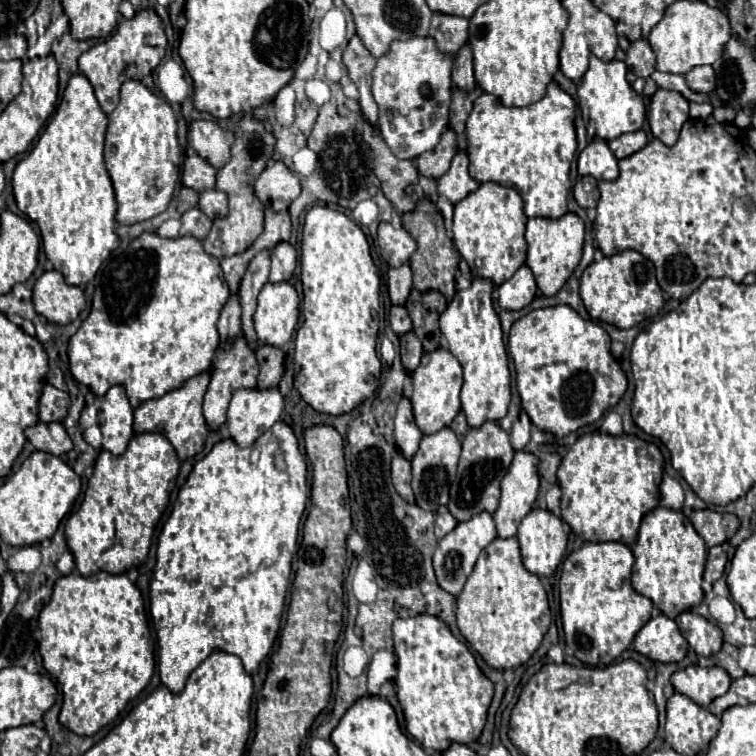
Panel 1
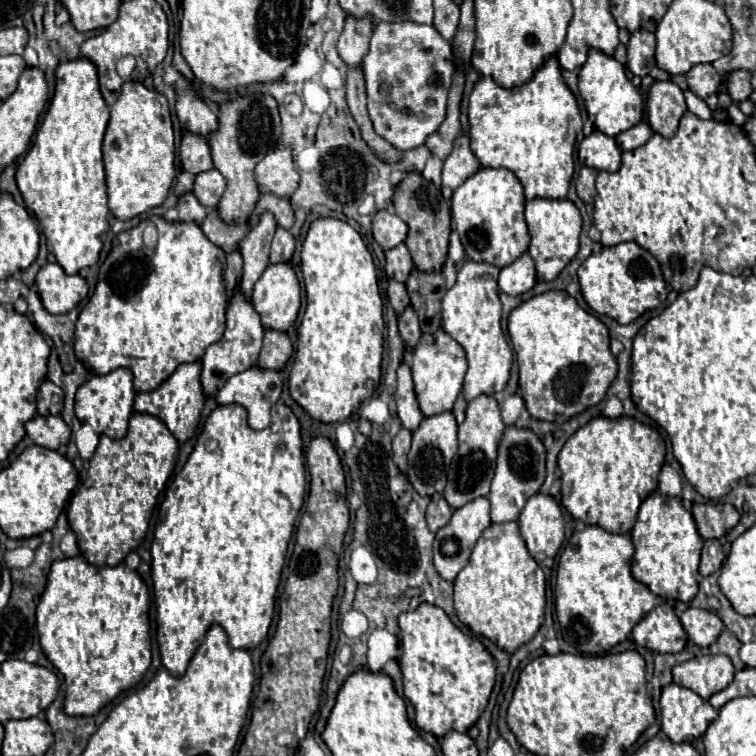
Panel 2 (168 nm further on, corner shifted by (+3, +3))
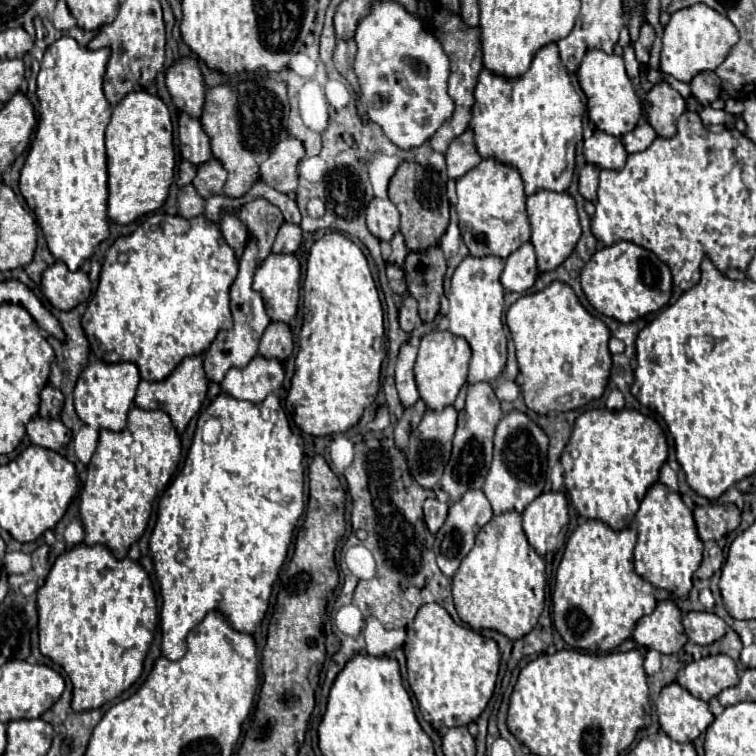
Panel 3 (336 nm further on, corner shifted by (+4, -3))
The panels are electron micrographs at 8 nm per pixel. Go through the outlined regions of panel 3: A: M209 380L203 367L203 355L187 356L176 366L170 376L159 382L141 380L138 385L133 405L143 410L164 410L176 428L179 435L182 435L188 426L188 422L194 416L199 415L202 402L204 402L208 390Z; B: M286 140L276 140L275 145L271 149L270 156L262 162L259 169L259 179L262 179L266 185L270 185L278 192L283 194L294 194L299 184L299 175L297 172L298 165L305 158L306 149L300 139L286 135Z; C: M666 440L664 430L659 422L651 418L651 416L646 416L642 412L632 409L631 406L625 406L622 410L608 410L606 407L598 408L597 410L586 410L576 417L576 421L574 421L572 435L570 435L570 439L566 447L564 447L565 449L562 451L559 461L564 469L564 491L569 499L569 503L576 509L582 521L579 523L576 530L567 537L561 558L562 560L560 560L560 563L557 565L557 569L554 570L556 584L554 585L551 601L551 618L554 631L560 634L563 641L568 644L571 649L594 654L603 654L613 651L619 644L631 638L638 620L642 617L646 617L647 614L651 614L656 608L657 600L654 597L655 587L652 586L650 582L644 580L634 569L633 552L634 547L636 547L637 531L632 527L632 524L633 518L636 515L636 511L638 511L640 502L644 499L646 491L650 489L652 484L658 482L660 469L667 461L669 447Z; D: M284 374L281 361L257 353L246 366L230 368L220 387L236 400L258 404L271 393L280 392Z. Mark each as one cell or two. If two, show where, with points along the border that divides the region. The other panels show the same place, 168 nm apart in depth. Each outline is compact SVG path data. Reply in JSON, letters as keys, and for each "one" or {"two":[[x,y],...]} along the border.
{"A":"one","B":"one","C":{"two":[[582,520],[585,518],[601,519],[614,529],[623,529],[631,526]]},"D":"one"}

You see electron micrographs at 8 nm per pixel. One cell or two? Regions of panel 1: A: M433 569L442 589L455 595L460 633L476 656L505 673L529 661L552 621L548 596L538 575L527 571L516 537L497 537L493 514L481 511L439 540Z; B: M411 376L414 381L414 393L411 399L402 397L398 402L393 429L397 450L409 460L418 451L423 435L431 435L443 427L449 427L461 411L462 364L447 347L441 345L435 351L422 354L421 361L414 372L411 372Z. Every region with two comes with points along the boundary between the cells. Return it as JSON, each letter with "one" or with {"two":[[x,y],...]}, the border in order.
{"A":{"two":[[496,538],[492,539],[480,551],[473,569],[456,596]]},"B":{"two":[[410,399],[415,423],[423,434]]}}

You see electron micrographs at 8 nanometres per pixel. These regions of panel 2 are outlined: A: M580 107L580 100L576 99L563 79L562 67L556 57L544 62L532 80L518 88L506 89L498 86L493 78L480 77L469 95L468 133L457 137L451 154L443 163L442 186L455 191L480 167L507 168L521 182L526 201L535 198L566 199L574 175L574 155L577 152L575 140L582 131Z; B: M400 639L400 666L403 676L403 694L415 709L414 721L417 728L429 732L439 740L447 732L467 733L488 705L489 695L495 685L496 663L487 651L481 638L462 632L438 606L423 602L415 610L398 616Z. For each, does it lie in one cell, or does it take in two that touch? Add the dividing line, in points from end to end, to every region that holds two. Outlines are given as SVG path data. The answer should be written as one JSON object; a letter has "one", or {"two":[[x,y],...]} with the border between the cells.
{"A":{"two":[[467,133],[470,149],[481,166]]},"B":"one"}

